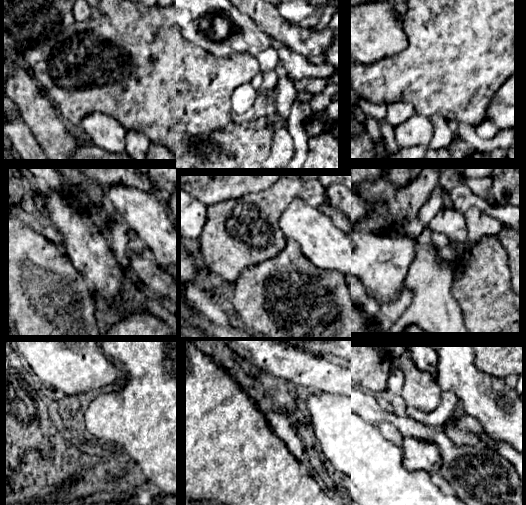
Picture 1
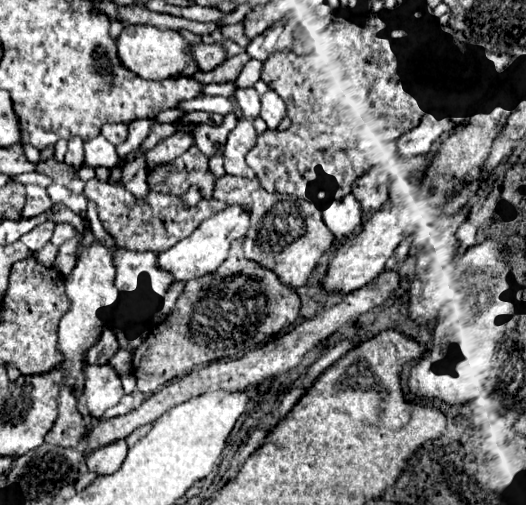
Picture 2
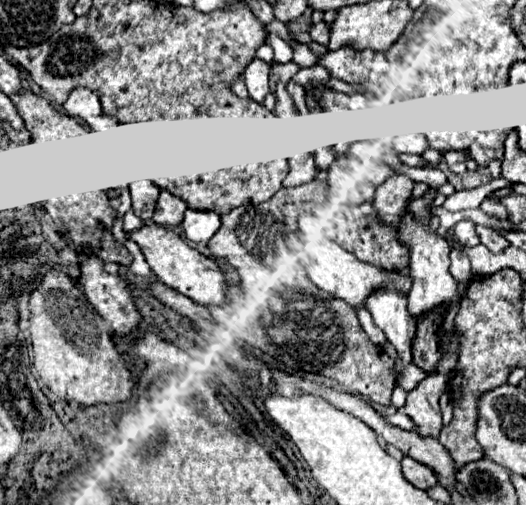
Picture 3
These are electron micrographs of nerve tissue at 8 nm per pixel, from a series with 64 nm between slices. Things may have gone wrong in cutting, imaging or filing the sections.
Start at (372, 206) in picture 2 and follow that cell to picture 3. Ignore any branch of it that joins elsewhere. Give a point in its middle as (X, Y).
(170, 210)

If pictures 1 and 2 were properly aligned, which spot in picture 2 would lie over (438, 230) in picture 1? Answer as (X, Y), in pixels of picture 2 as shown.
(83, 243)

